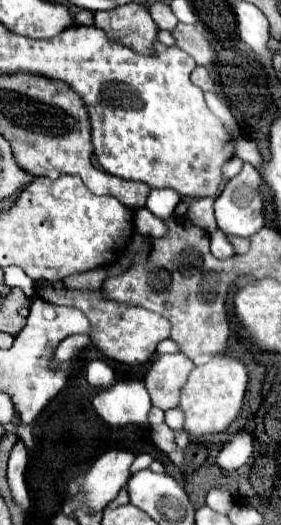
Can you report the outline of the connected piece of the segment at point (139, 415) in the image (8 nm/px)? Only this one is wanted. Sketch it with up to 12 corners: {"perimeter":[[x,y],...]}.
{"perimeter":[[137,379],[99,391],[92,406],[107,425],[149,427],[151,399]]}

